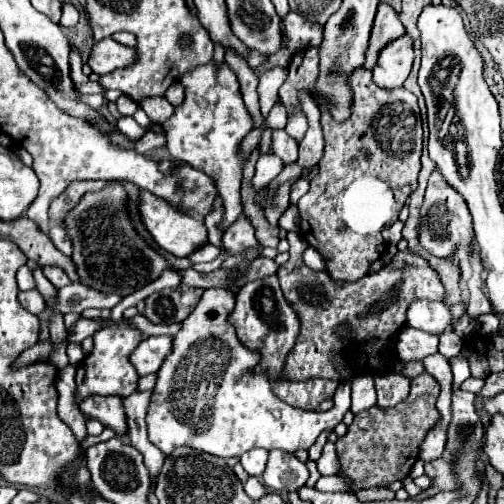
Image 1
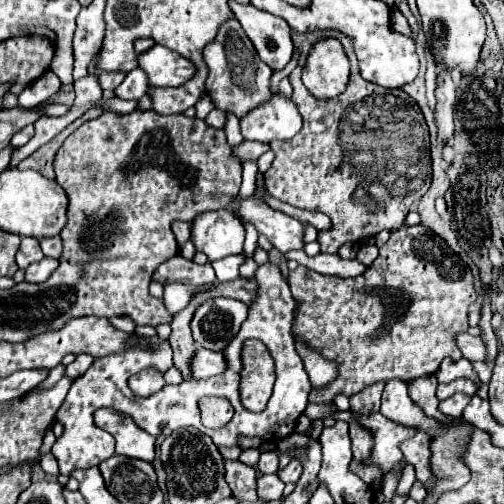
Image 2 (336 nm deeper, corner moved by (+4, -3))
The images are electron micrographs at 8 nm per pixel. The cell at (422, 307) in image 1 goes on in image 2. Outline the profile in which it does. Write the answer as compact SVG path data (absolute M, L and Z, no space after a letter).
M469 333L459 335L457 339L459 349L463 351L463 357L469 361L487 361L487 347L481 337L473 337Z

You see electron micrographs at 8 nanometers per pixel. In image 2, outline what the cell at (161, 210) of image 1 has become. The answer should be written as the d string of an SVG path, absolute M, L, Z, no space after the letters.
M229 209L207 211L193 221L191 241L197 251L203 251L209 261L243 253L245 227Z

